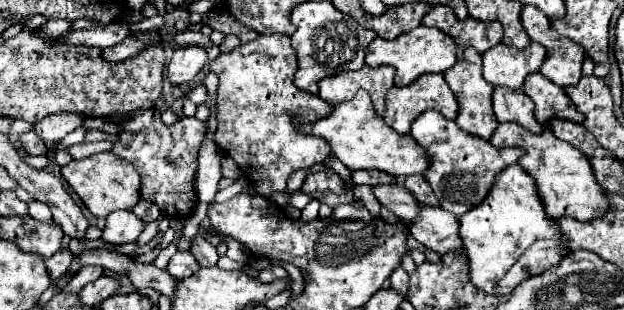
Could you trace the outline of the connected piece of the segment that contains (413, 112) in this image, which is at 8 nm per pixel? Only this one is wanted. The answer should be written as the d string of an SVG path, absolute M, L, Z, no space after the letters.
M435 73L435 75L423 75L419 79L415 79L415 83L407 85L407 87L391 87L385 95L385 117L383 121L397 133L407 135L411 119L417 119L425 109L435 109L439 111L443 117L447 119L455 119L455 111L457 111L457 103L455 97L451 95L451 89L447 87L443 75Z

